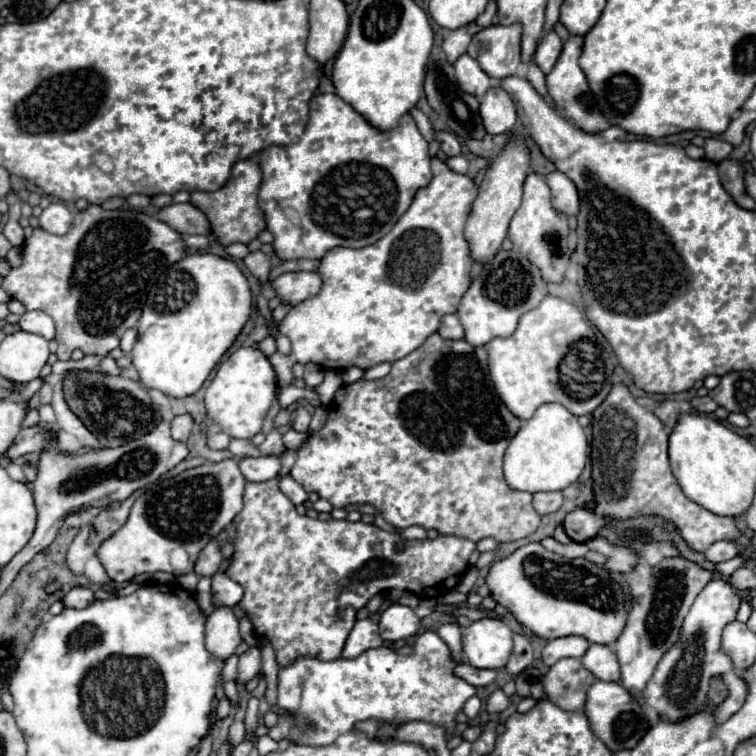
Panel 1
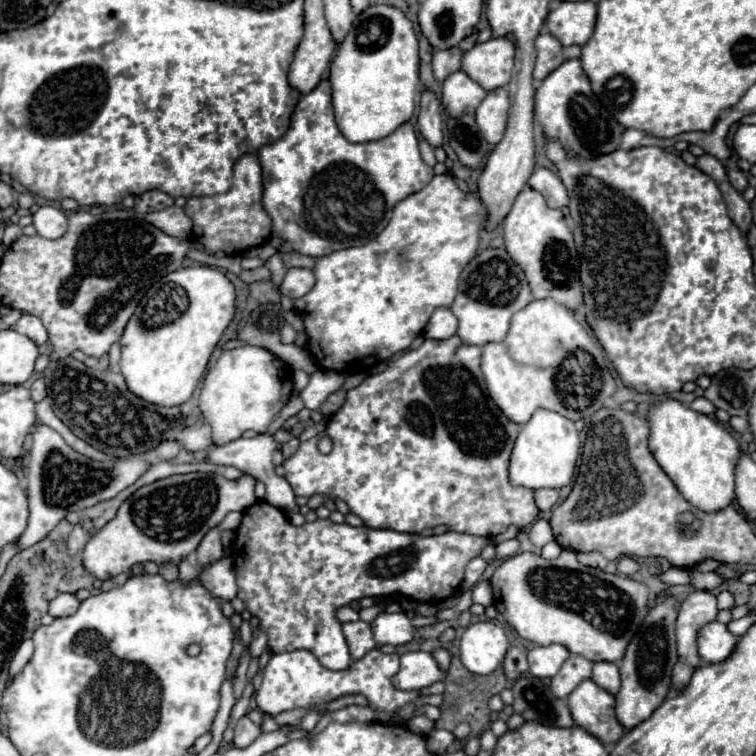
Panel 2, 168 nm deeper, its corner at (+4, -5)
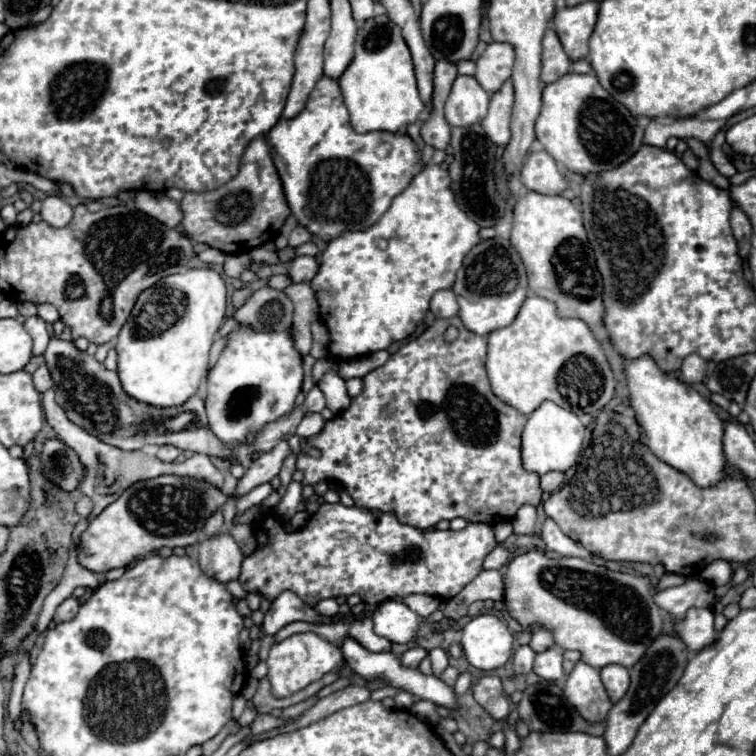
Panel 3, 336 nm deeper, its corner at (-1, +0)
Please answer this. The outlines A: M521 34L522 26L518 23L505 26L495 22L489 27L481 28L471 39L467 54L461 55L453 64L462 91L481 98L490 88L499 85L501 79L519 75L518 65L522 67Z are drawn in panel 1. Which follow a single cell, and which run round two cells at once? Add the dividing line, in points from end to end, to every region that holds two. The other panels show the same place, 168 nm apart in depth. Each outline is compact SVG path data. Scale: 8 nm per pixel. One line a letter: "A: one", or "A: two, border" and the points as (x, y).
A: two, border (467, 54), (487, 74), (499, 81)

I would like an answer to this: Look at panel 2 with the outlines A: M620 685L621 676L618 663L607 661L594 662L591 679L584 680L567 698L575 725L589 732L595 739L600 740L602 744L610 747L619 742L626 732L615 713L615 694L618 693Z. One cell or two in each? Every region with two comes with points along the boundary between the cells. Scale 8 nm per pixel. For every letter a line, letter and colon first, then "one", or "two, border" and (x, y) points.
A: two, border (590, 679), (602, 688), (614, 695)

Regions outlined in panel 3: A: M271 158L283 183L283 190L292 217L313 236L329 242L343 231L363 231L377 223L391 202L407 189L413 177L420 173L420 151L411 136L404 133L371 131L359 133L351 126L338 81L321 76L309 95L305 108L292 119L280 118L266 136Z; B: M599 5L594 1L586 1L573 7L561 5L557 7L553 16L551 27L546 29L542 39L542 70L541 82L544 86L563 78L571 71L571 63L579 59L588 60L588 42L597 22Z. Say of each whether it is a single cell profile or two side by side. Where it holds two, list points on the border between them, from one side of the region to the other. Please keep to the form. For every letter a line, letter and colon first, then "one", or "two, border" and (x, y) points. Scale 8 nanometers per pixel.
A: one
B: two, border (550, 27), (558, 37), (564, 53), (571, 62)

